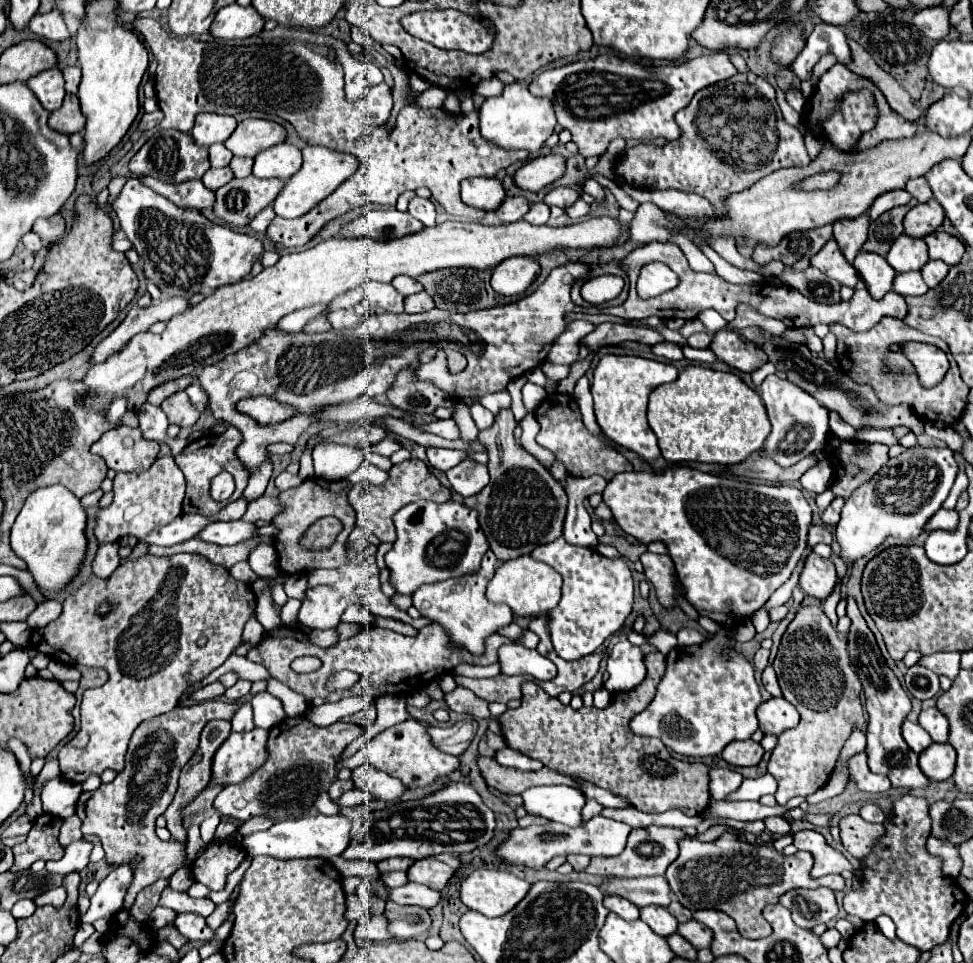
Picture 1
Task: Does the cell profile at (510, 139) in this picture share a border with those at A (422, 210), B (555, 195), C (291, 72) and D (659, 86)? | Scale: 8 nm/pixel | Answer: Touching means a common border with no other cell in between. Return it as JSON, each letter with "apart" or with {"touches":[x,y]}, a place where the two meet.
{"A":"apart","B":"apart","C":{"touches":[491,142]},"D":{"touches":[545,97]}}

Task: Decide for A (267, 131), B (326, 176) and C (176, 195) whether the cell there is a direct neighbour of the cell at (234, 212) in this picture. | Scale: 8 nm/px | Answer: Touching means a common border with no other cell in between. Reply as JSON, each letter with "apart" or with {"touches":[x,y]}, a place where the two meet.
{"A":"apart","B":{"touches":[278,193]},"C":{"touches":[214,200]}}

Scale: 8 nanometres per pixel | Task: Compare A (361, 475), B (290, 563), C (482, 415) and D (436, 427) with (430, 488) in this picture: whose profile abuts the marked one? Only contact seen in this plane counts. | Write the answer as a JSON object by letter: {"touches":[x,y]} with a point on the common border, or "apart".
{"A":{"touches":[374,483]},"B":{"touches":[352,505]},"C":"apart","D":"apart"}

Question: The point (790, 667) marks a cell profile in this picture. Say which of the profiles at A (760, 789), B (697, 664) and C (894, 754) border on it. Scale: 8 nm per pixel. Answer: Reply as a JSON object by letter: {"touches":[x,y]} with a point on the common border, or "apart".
{"A":{"touches":[775,781]},"B":"apart","C":{"touches":[851,665]}}

